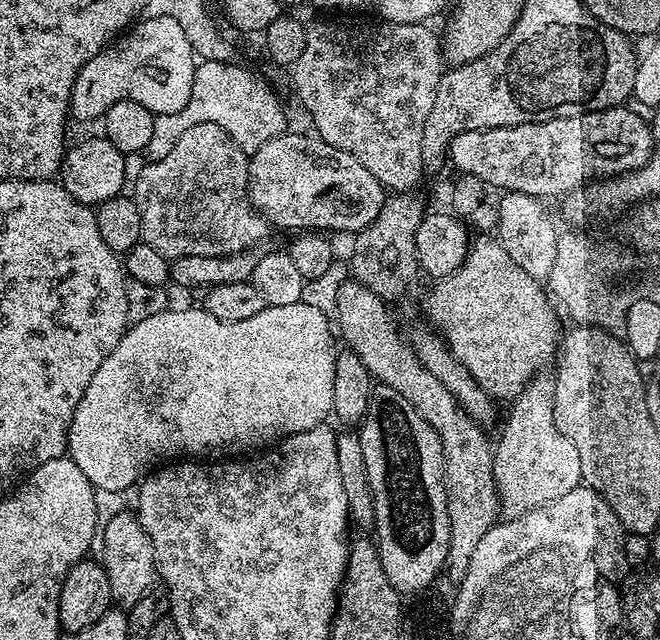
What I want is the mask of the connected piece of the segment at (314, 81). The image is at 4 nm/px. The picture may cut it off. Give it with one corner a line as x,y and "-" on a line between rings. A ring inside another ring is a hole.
375,22
376,24
316,24
308,28
308,37
306,38
306,50
302,50
302,58
298,58
298,62
291,65
292,84
296,87
296,96
300,99
302,107
308,111
308,116
312,119
315,135
319,139
324,140
330,146
338,146
342,150
346,150
346,154
350,154
354,158
358,158
358,162
362,162
362,166
366,166
366,170
370,170
370,174
374,174
374,178
378,178
378,182
384,185
385,189
391,190
393,193
412,192
420,184
420,179
424,176
424,168
426,162
420,154
422,146
422,130
426,118
430,114
431,108
434,106
434,94
438,94
438,86
442,75
442,46
438,41
438,36
431,32
427,27
427,23
419,24
393,24
391,22

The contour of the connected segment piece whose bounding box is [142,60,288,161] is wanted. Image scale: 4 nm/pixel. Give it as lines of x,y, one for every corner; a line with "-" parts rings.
201,61
195,70
190,98
182,111
174,114
155,115
153,137
143,150
147,161
166,158
174,143
194,125
212,122
230,134
232,141
251,156
274,137
288,130
286,114
277,96
248,69
236,62

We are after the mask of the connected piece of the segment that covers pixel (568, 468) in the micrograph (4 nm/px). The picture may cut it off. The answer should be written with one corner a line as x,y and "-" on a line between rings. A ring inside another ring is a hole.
534,378
524,387
522,394
511,401
508,417
504,420
504,429
500,432
500,441
495,441
492,453
494,482
500,495
500,511
505,517
521,516
523,512
534,510
543,504
570,494
570,490
581,487
582,461
578,458
578,449
574,442
554,426
554,379

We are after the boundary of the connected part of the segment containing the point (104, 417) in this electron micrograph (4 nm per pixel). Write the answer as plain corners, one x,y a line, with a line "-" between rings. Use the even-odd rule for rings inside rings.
304,303
294,306
266,306
254,318
246,318
246,322
230,322
214,318
214,314
205,312
203,307
184,308
181,312
156,312
145,320
131,325
124,333
118,346
98,366
98,374
90,378
90,386
86,386
86,394
78,402
74,410
72,425
68,431
67,455
90,478
92,487
97,490
111,492
128,492
132,487
148,475
153,466
163,465
165,462
175,461
177,458
204,458
207,452
217,452
220,458
236,458
241,454
252,454
257,450
267,449
302,430
310,430
314,426
325,423
332,411
334,398
334,362
337,349
332,348
332,332
328,329
330,316
314,306

